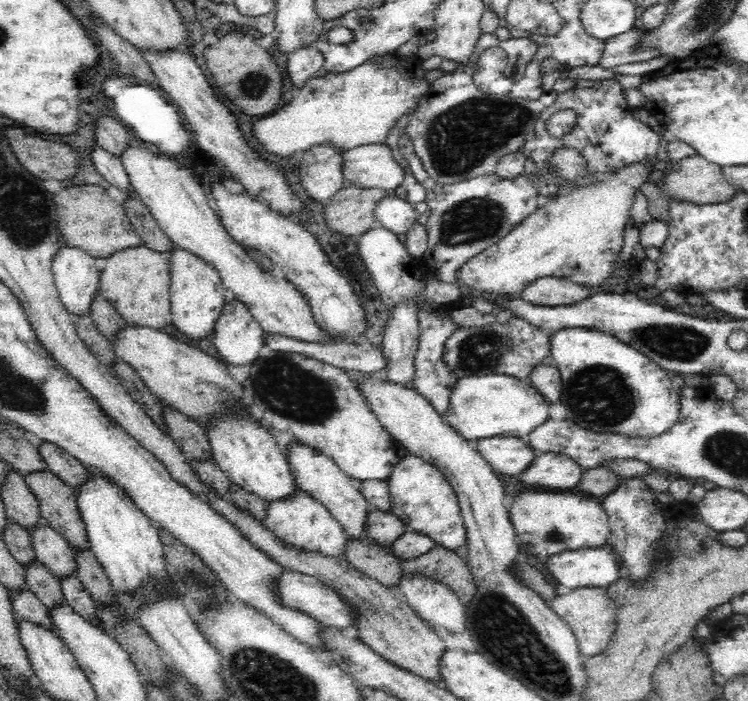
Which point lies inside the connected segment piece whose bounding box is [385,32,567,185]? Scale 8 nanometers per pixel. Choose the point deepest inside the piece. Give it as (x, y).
(459, 131)

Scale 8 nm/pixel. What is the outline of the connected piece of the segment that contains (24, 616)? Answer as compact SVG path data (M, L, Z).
M24 590L20 594L10 592L10 599L14 605L14 611L18 619L31 622L45 628L46 630L56 630L54 619L50 609L30 590Z

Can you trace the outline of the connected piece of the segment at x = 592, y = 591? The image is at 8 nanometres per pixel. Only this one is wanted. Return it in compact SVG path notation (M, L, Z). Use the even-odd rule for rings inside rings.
M603 587L575 588L568 594L558 595L550 604L554 612L572 627L583 657L602 654L608 648L616 630L616 603L602 589Z

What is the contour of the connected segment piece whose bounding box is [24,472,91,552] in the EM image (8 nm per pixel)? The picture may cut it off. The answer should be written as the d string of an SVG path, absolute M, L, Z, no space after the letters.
M52 472L33 473L24 478L28 487L38 499L38 509L43 514L44 522L50 525L74 550L91 550L82 513L76 502L77 492L69 484Z

